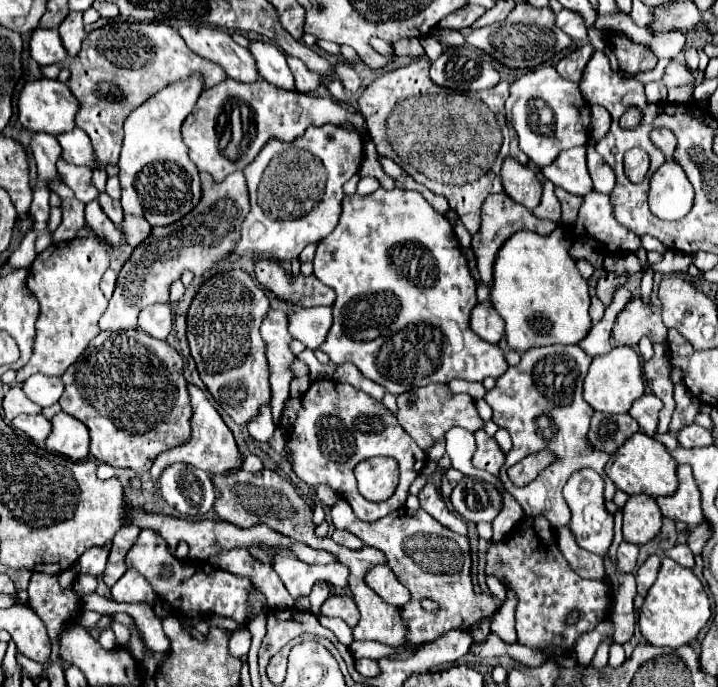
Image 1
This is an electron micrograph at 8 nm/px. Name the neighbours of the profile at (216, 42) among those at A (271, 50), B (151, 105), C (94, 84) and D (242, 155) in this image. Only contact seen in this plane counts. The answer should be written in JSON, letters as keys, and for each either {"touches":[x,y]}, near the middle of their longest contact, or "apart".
{"A":{"touches":[254,63]},"B":"apart","C":{"touches":[201,56]},"D":{"touches":[241,81]}}

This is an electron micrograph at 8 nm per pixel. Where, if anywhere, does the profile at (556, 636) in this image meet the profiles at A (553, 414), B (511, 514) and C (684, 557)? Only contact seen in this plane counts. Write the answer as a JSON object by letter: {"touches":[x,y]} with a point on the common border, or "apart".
{"A":{"touches":[545,516]},"B":{"touches":[511,531]},"C":"apart"}

